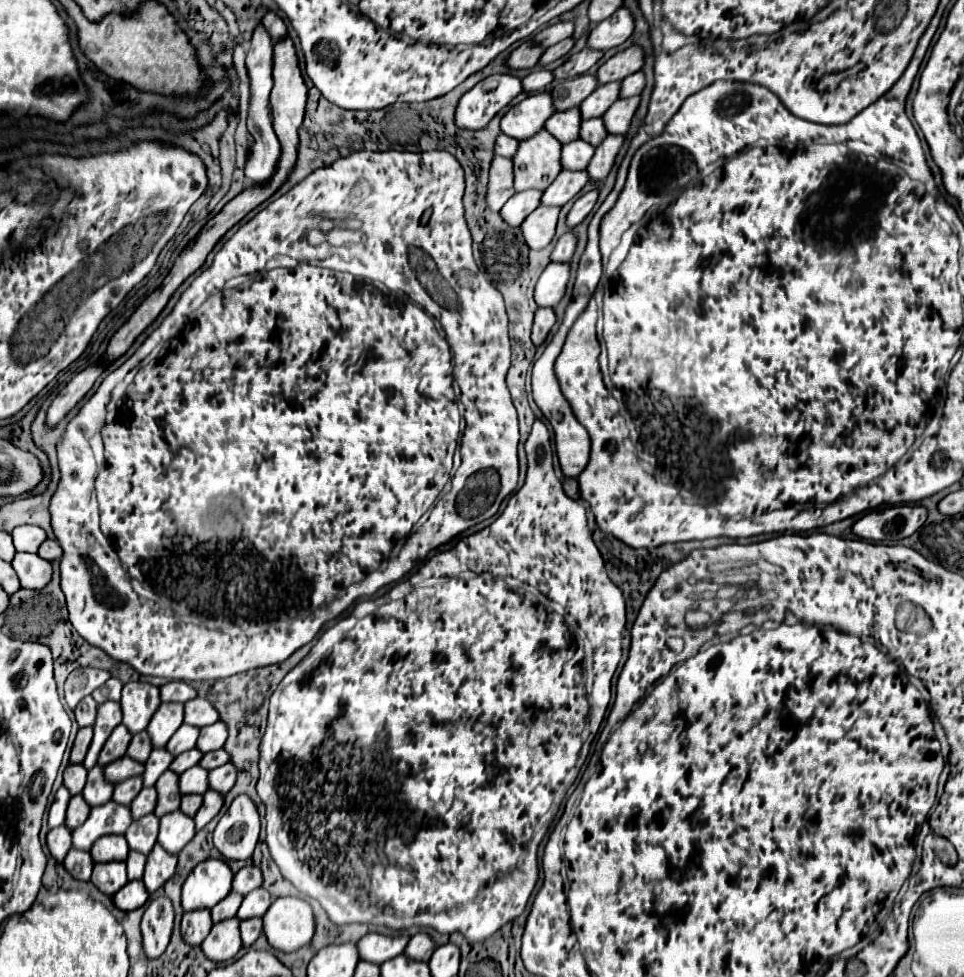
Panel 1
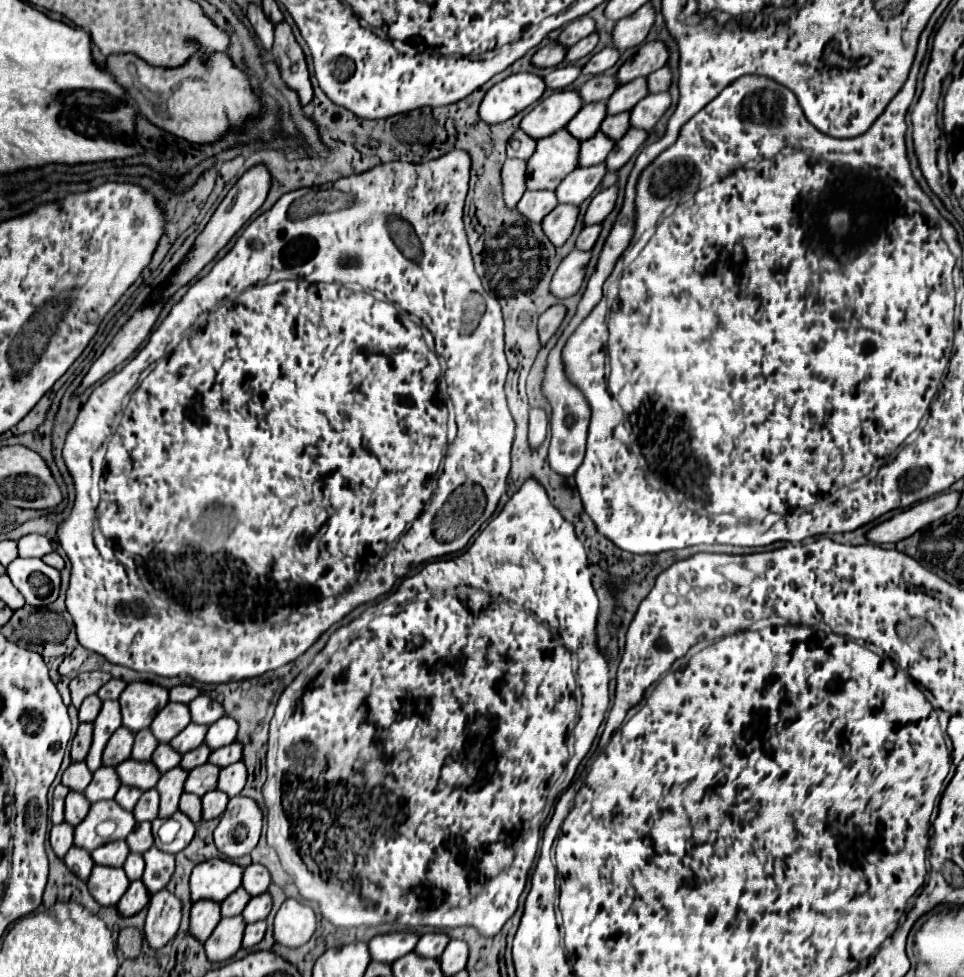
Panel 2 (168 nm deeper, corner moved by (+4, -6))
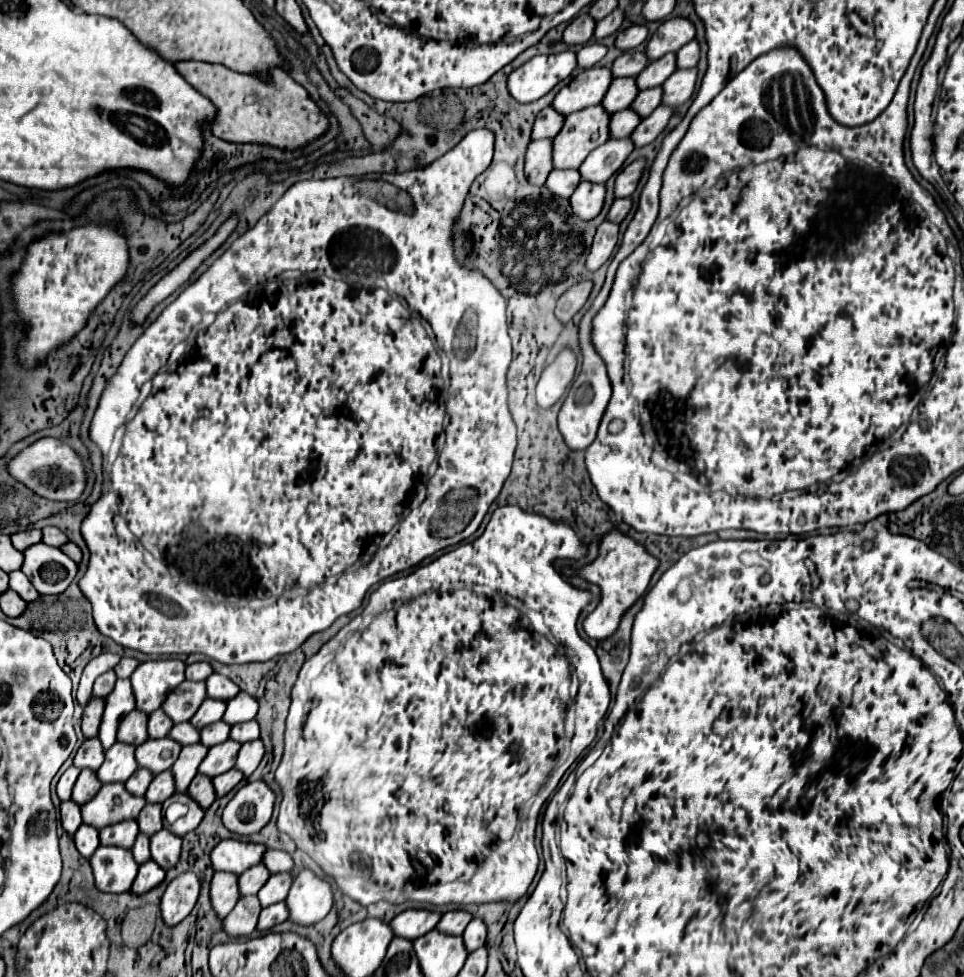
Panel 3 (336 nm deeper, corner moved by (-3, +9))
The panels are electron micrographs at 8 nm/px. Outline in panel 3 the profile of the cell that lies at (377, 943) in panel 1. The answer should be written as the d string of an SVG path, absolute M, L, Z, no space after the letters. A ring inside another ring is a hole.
M407 909L403 913L399 913L393 921L391 927L395 931L397 937L405 937L405 939L417 939L429 931L435 929L435 925L439 923L441 913L437 911L427 911L427 909Z

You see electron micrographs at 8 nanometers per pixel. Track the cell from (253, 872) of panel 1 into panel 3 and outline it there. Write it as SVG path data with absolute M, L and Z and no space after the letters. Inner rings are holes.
M267 849L267 853L263 855L263 863L267 865L267 869L271 873L283 873L283 871L291 871L293 869L293 857L291 853L283 851L283 849Z

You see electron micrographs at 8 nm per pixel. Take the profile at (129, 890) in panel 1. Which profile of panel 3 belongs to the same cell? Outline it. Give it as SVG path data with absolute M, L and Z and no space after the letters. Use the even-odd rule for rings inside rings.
M149 859L147 863L143 863L139 867L139 875L137 875L131 891L135 895L143 895L143 893L155 889L163 879L165 879L165 871L153 859Z

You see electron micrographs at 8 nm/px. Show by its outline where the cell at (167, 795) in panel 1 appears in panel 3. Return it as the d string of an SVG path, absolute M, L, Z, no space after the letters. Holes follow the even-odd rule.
M195 743L195 745L187 745L183 747L179 759L175 761L175 765L171 767L173 775L175 775L175 787L177 787L177 793L183 793L187 791L189 783L193 781L193 777L197 775L197 769L203 761L203 757L207 755L209 747L205 747L203 743Z

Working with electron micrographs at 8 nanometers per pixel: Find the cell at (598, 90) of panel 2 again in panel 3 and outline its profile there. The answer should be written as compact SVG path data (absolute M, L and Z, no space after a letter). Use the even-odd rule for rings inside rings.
M627 51L613 63L615 77L637 77L649 63L649 57L643 51Z

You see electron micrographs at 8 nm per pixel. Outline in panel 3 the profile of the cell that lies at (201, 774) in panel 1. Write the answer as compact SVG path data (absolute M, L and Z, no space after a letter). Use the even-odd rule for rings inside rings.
M227 739L225 743L219 743L215 747L209 749L209 755L203 759L199 773L209 775L209 777L217 777L225 771L229 771L231 767L235 767L235 757L241 749L241 743Z

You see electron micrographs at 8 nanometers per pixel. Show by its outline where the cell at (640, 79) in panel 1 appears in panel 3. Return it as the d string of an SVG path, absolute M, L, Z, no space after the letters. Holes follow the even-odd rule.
M693 39L691 43L687 43L677 51L677 67L685 69L685 67L695 67L697 63L699 63L699 43Z

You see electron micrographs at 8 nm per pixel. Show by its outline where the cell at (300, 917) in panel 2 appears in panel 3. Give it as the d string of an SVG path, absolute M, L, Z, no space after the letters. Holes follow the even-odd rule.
M301 869L287 897L291 919L299 925L313 925L333 907L331 885L319 879L311 869Z

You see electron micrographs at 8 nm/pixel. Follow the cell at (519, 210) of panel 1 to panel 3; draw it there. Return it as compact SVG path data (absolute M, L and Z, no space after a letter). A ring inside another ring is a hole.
M555 169L549 173L545 187L561 197L571 197L571 193L581 183L581 173L577 169Z

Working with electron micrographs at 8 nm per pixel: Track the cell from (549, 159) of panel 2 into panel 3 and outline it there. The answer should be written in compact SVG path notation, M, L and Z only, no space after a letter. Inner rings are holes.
M593 105L567 115L559 135L553 139L555 169L579 169L587 155L609 141L611 113L603 105Z

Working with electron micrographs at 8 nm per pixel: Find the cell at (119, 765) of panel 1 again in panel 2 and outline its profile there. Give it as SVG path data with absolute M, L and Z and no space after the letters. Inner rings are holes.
M132 758L116 766L116 774L122 784L136 786L140 790L150 790L160 780L160 772L152 762L136 762Z

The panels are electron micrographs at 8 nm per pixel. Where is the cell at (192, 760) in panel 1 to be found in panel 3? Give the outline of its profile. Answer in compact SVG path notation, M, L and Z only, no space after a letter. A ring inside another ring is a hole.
M217 721L215 725L209 725L207 729L201 729L201 743L207 745L207 747L219 745L219 743L229 739L229 731L231 731L231 725L227 725L225 721Z

